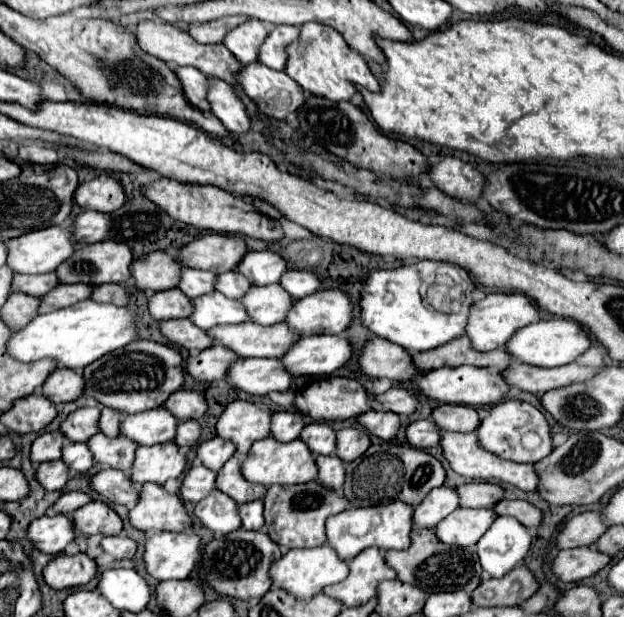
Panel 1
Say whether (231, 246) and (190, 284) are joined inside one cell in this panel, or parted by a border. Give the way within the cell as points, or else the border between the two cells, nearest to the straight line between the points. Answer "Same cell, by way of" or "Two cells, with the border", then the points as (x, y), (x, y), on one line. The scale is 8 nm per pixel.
Two cells, with the border (182, 267), (190, 267), (193, 269), (210, 271), (213, 272), (216, 276)

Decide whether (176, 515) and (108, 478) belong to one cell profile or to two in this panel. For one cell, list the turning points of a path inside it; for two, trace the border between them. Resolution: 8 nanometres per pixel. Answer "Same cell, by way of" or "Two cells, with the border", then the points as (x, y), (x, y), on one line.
Two cells, with the border (130, 509), (137, 504), (138, 490), (140, 490), (141, 485)

